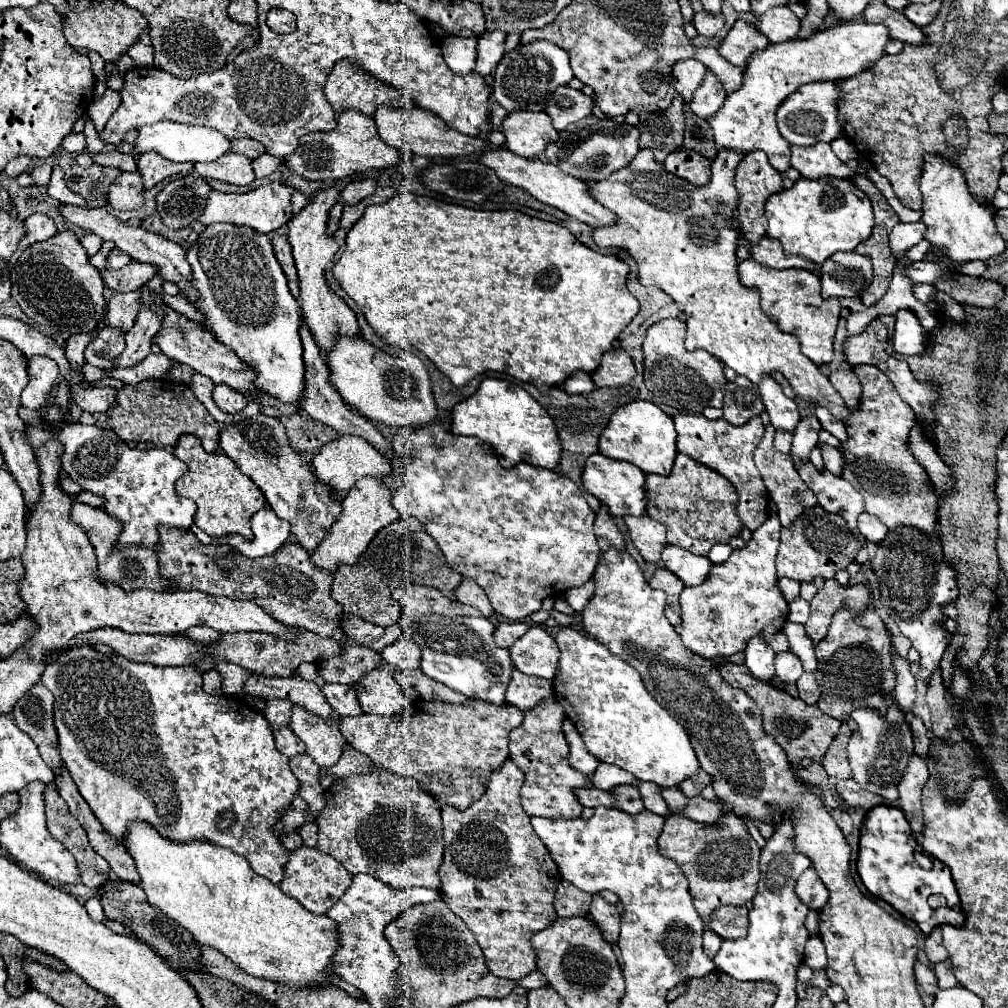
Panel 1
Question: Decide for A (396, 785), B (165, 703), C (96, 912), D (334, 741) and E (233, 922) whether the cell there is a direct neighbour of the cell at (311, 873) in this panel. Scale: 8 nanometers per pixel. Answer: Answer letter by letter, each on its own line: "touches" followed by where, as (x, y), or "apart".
A: touches (335, 859)
B: touches (283, 868)
C: apart
D: apart
E: touches (299, 902)

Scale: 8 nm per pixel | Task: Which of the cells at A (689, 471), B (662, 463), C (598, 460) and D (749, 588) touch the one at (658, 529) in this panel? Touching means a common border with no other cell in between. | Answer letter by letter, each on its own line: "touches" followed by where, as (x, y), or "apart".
A: touches (661, 523)
B: apart
C: touches (634, 515)
D: apart

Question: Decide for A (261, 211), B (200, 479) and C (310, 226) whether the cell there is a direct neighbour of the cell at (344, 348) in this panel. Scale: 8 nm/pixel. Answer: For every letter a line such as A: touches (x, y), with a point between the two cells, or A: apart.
A: apart
B: apart
C: touches (342, 336)

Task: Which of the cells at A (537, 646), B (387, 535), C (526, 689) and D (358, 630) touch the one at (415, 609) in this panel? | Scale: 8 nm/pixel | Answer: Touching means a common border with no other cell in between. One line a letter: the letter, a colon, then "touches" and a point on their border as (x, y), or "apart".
A: touches (510, 657)
B: touches (413, 585)
C: touches (507, 685)
D: touches (401, 627)

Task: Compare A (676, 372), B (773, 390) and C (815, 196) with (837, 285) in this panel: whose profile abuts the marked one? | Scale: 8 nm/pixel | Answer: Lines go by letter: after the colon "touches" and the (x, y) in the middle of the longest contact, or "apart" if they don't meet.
A: apart
B: apart
C: touches (834, 253)

